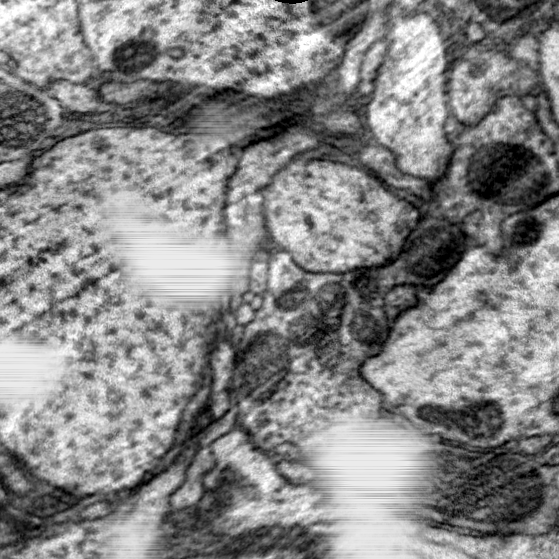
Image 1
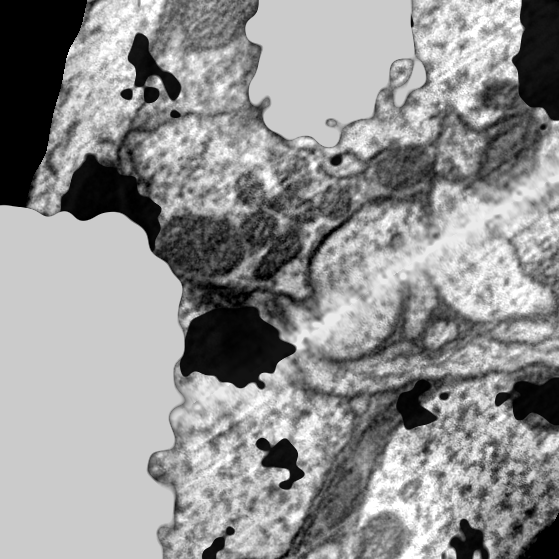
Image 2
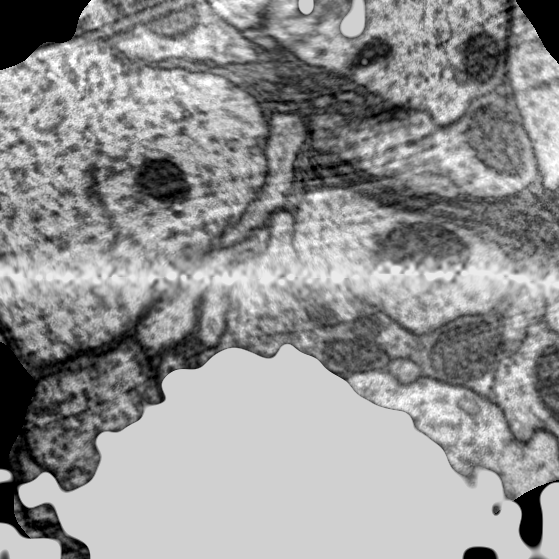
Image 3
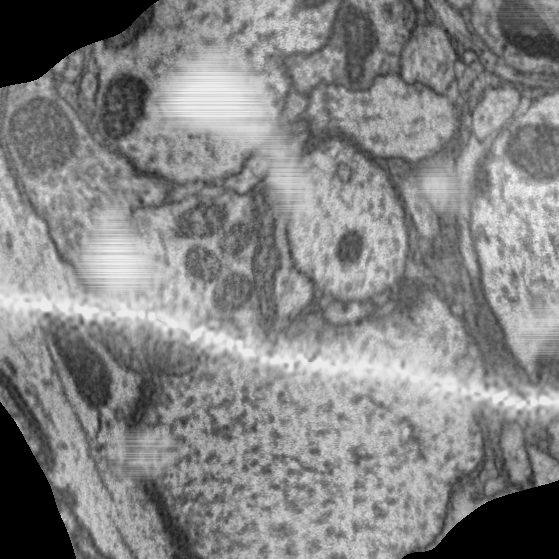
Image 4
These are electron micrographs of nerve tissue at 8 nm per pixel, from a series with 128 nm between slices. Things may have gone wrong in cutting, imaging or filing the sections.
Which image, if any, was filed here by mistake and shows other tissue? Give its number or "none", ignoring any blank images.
none

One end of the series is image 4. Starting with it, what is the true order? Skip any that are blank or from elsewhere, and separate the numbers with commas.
4, 2, 1, 3

